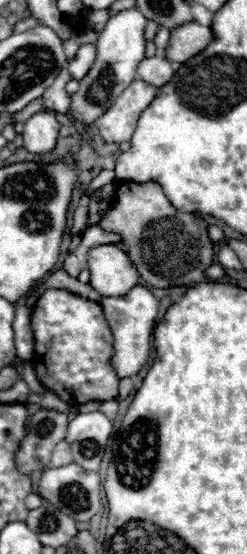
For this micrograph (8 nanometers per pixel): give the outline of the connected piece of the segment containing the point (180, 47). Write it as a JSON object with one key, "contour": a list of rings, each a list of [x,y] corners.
{"contour":[[[196,21],[186,23],[172,31],[172,37],[170,37],[170,43],[166,49],[166,57],[176,63],[186,63],[196,53],[204,51],[210,45],[210,41],[212,41],[210,27],[204,27]]]}

